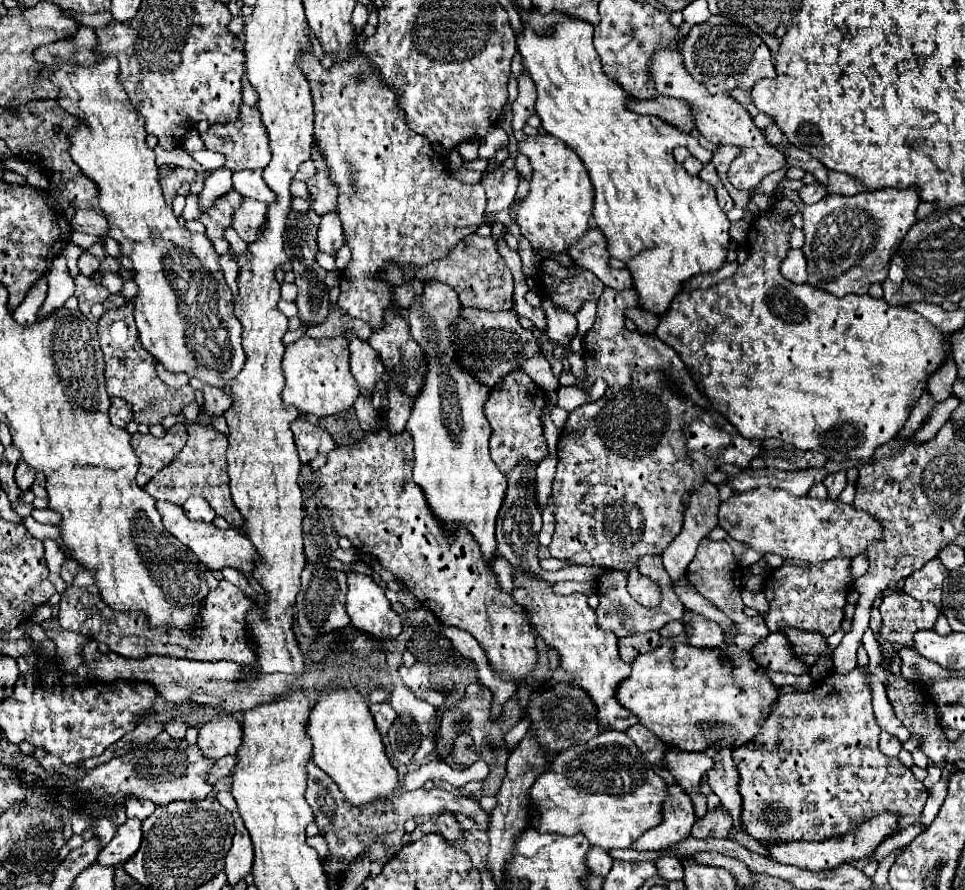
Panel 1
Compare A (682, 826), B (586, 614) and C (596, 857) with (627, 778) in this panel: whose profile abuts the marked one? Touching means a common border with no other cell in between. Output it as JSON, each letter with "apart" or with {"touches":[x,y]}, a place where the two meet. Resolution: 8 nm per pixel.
{"A":{"touches":[659,822]},"B":{"touches":[617,730]},"C":{"touches":[601,847]}}

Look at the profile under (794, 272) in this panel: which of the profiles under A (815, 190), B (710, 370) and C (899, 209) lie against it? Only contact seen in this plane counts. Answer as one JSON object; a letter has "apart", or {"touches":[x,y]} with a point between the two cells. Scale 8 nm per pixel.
{"A":"apart","B":{"touches":[785,276]},"C":{"touches":[806,264]}}

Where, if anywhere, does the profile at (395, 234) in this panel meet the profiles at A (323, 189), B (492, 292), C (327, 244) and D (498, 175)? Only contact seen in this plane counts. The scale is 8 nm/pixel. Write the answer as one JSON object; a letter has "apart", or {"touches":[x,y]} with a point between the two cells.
{"A":{"touches":[329,178]},"B":{"touches":[416,265]},"C":{"touches":[341,226]},"D":{"touches":[485,195]}}

